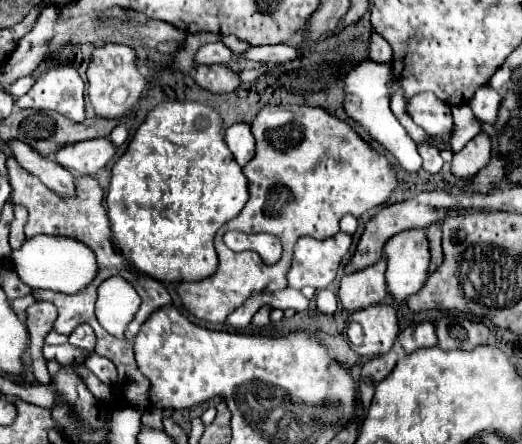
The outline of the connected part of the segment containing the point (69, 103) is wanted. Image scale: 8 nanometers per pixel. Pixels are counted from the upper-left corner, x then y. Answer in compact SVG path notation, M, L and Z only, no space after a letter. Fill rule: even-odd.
M58 64L40 74L28 94L16 100L18 108L56 110L66 118L80 122L86 118L84 80L70 64Z

